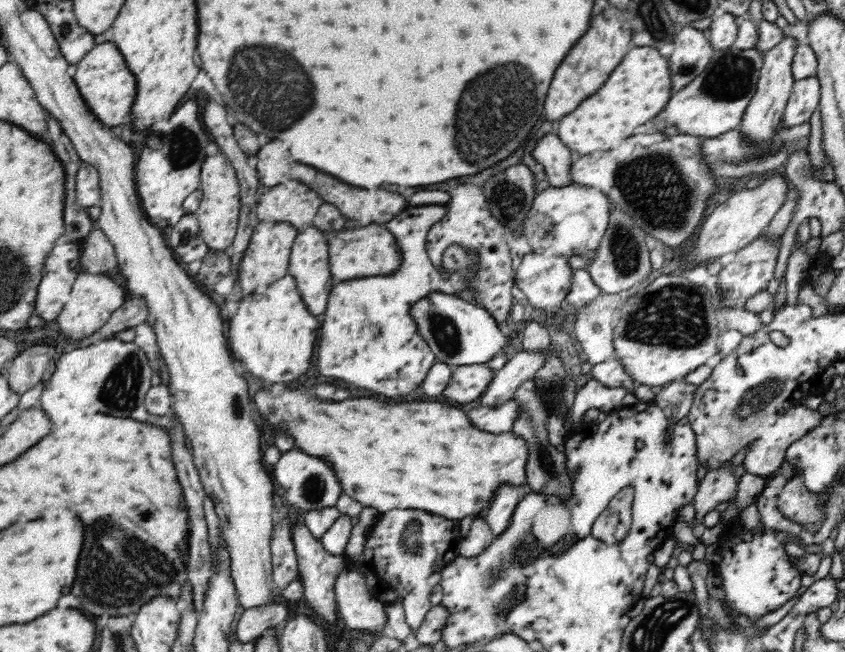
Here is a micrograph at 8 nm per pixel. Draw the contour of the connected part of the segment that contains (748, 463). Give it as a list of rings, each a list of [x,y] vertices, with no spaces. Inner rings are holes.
[[[802,405],[792,407],[784,416],[781,416],[776,421],[776,424],[770,425],[765,429],[761,437],[751,444],[742,462],[743,473],[748,472],[748,474],[756,474],[756,476],[766,478],[768,474],[772,474],[772,472],[778,470],[780,464],[782,464],[782,460],[784,460],[784,454],[786,454],[787,449],[798,438],[802,438],[808,430],[816,428],[820,424],[820,418],[822,418],[822,414],[819,414],[816,409],[808,409],[802,407]]]

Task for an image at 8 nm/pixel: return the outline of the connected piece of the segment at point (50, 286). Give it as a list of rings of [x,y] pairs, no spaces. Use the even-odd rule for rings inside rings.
[[[74,269],[45,272],[36,290],[34,315],[44,322],[54,322],[68,302],[69,294],[78,274]]]

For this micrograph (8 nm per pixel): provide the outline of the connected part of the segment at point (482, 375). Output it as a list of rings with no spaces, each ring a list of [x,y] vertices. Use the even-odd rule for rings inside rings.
[[[486,364],[452,365],[446,388],[442,388],[442,396],[455,400],[460,404],[472,402],[480,398],[491,380],[490,370]]]

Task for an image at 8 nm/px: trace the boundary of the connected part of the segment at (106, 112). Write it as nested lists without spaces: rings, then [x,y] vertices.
[[[108,37],[97,41],[95,47],[76,64],[73,79],[80,97],[102,125],[114,128],[130,121],[130,106],[136,96],[136,79],[128,71],[124,55]]]

